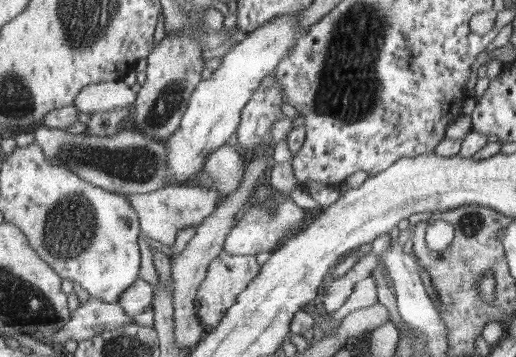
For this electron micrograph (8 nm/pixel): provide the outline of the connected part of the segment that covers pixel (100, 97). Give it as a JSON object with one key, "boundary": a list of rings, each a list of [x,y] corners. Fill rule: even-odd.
{"boundary":[[[106,81],[82,88],[82,92],[74,100],[74,105],[82,113],[92,116],[116,108],[129,107],[130,104],[136,104],[137,98],[138,94],[131,90],[126,82]]]}

